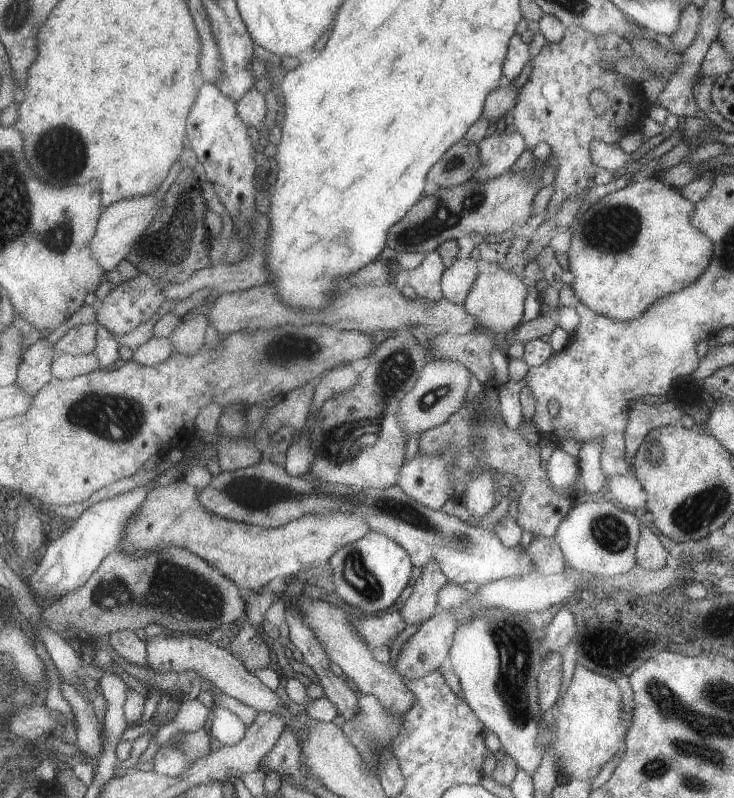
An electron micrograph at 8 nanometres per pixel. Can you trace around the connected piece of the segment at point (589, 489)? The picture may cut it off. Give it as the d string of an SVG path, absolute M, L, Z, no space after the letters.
M601 439L584 442L576 455L578 462L578 474L584 488L583 493L579 493L581 500L590 500L593 492L597 492L606 482L602 470L600 469L600 444Z

